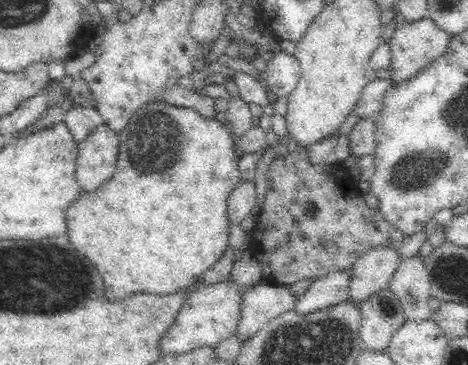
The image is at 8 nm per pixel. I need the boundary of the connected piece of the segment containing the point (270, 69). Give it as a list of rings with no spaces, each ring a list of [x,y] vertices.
[[[275,52],[267,62],[264,76],[275,96],[287,98],[301,77],[299,60],[295,54]]]

